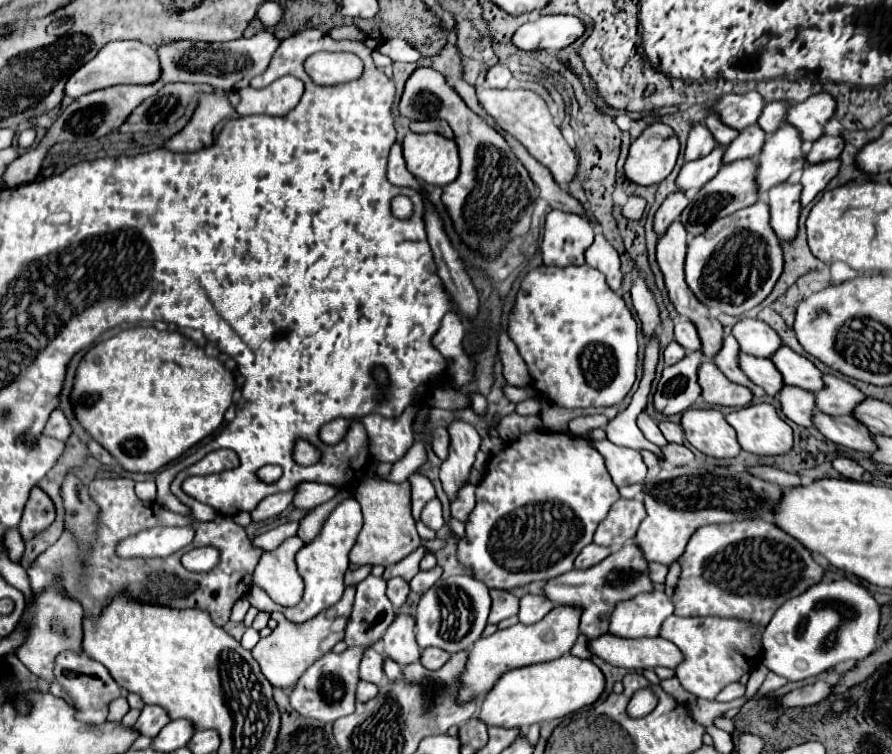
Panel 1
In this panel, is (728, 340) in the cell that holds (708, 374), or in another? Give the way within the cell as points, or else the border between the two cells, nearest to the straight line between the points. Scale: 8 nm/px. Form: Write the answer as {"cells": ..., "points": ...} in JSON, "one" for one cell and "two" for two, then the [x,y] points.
{"cells":"two","points":[[712,360],[721,370],[721,373],[727,376],[729,381],[748,387],[753,395]]}

